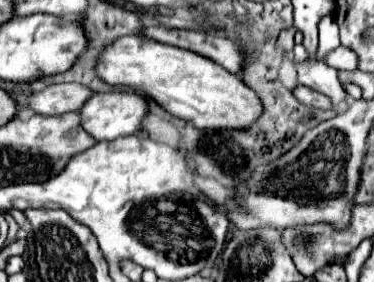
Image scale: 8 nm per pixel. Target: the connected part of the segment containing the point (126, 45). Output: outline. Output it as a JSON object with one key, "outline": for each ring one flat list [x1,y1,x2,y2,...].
{"outline":[[125,36,113,42,99,58,97,74,107,84,123,84,155,98,167,112,191,122,199,130,249,130,263,114,259,96,213,60,191,50,161,44,149,38]]}

